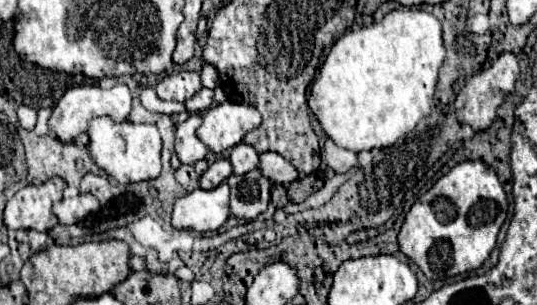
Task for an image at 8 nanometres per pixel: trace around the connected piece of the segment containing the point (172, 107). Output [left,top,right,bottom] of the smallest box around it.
[137,85,185,115]

